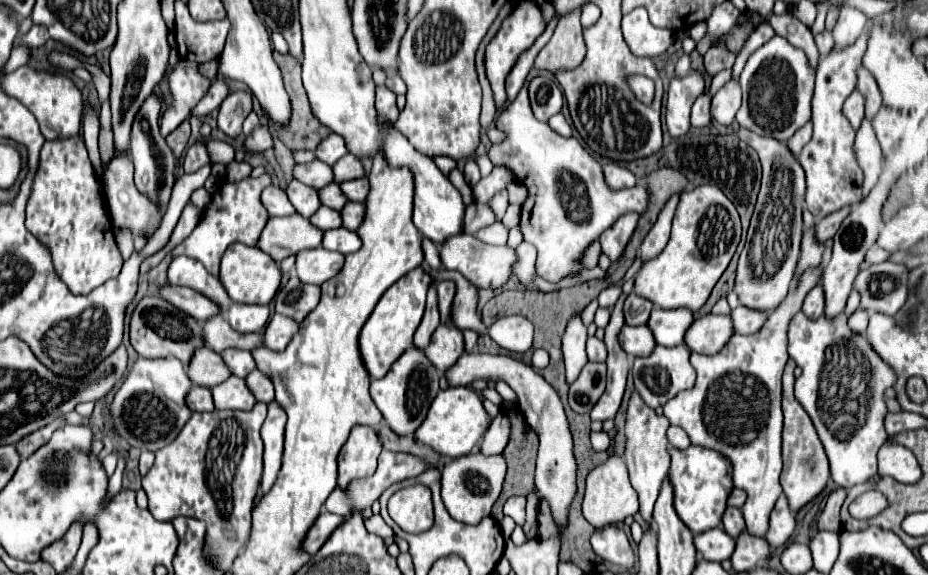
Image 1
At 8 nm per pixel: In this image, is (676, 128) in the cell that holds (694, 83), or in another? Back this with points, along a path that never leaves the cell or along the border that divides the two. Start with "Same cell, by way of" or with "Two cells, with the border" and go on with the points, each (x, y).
Same cell, by way of (673, 128)

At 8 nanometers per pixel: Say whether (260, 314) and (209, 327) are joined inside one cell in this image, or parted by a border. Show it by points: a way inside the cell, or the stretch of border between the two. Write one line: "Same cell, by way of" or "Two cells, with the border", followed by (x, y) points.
Two cells, with the border (225, 316), (227, 318), (227, 321), (229, 322), (229, 325), (232, 326), (234, 330), (238, 330), (238, 332), (243, 332), (244, 334), (262, 332)

